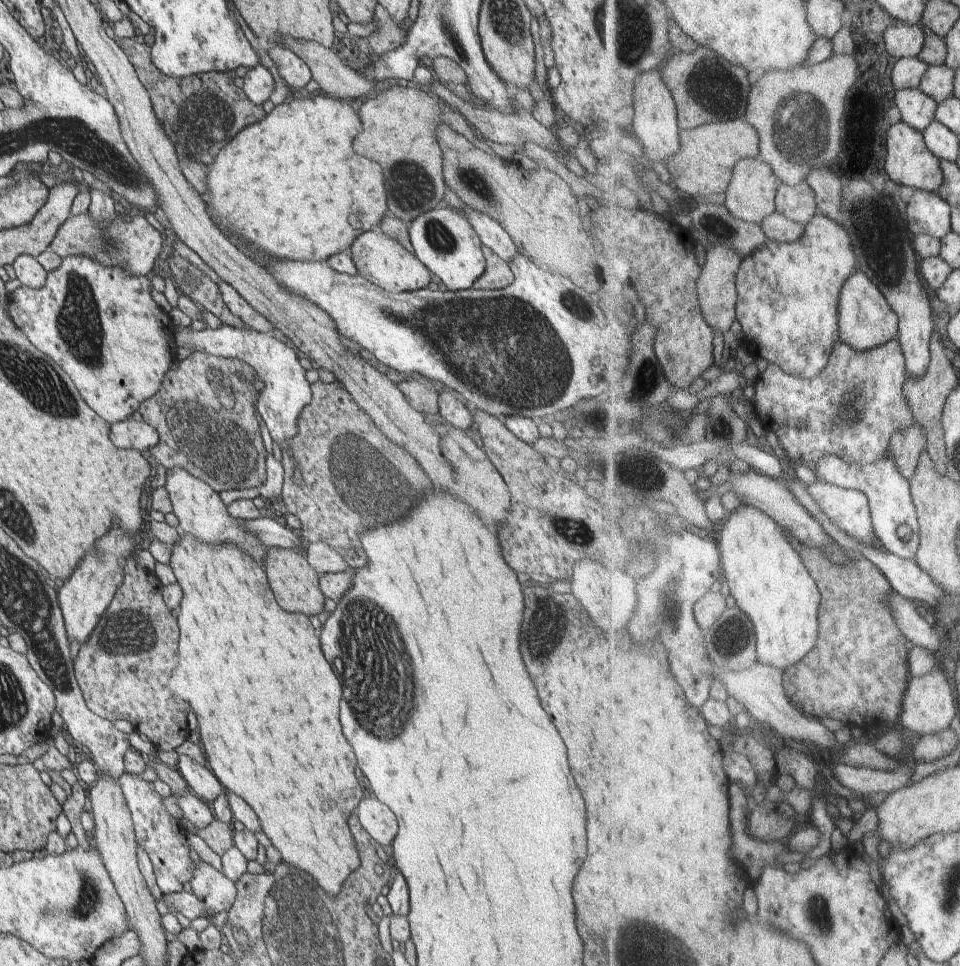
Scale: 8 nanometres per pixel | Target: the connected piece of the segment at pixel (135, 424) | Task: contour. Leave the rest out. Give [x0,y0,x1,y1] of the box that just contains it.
[109,419,159,452]

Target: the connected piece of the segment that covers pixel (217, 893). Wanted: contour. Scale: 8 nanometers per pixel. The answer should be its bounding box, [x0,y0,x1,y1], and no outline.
[189,860,237,922]

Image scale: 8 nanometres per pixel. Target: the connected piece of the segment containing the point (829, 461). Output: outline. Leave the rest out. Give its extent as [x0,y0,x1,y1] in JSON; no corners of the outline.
[814,452,923,559]

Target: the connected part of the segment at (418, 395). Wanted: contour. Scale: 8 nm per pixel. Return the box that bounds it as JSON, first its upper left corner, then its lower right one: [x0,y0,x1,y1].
[396,376,439,416]

